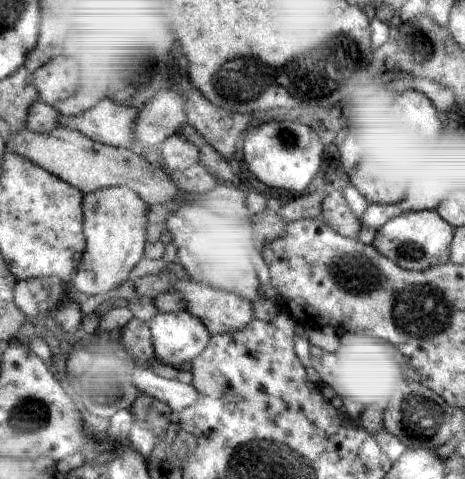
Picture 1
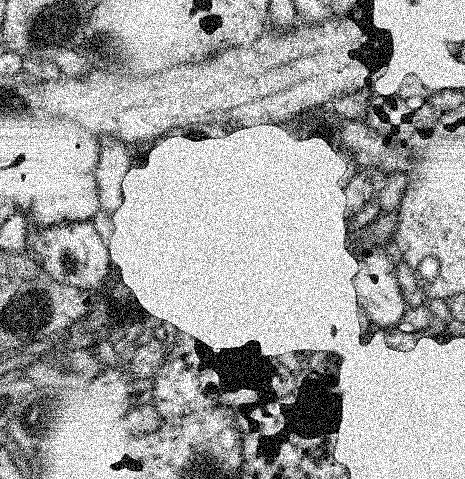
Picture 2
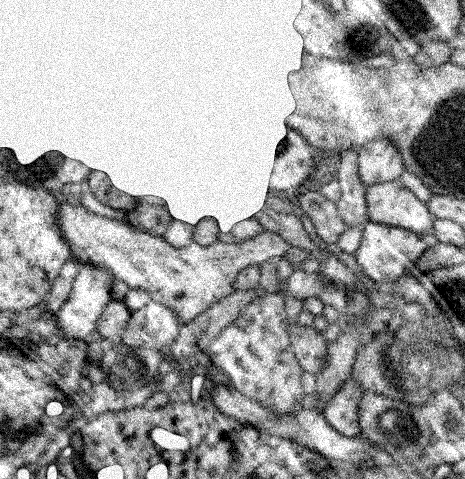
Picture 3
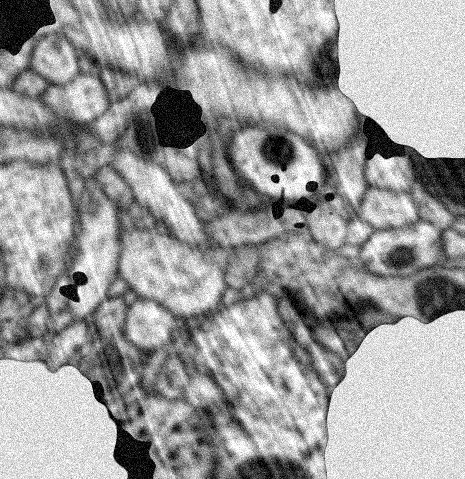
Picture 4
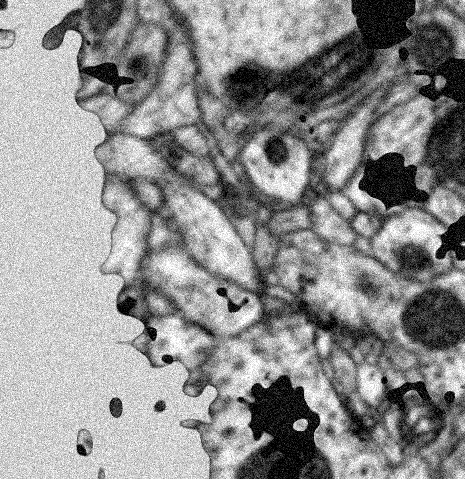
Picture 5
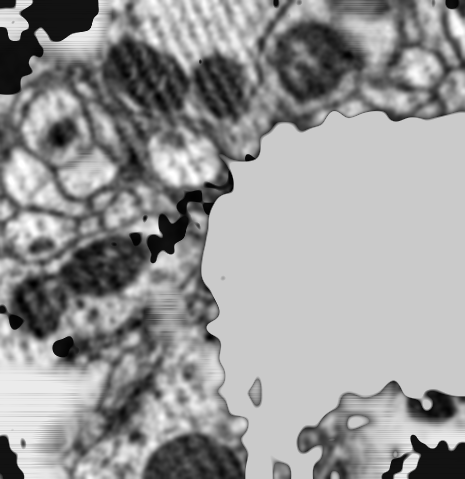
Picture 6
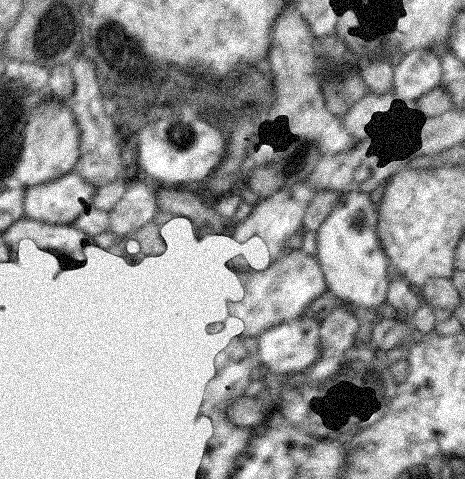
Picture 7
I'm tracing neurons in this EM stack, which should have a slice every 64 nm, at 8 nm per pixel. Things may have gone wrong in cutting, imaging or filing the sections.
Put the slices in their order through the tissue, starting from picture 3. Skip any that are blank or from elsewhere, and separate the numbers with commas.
3, 2, 4, 7, 5, 1, 6

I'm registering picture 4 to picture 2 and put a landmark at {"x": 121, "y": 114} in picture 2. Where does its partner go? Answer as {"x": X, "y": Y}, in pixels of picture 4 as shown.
{"x": 341, "y": 126}

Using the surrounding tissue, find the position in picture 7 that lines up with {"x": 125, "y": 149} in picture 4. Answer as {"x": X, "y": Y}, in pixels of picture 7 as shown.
{"x": 321, "y": 169}

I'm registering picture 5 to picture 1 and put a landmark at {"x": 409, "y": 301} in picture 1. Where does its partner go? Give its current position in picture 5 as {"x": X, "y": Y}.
{"x": 419, "y": 311}

